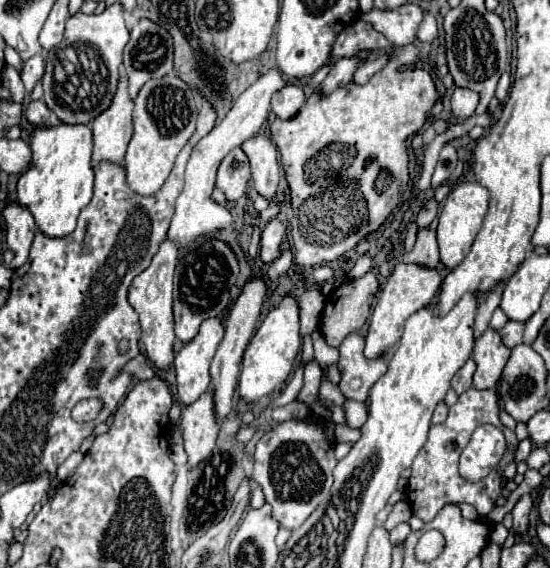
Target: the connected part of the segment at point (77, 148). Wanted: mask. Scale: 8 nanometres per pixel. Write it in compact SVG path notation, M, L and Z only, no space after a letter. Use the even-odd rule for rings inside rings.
M55 126L35 128L31 134L33 166L19 176L17 202L27 208L39 232L49 238L65 238L75 230L79 212L89 204L93 196L93 168L91 150L93 138L89 126Z

